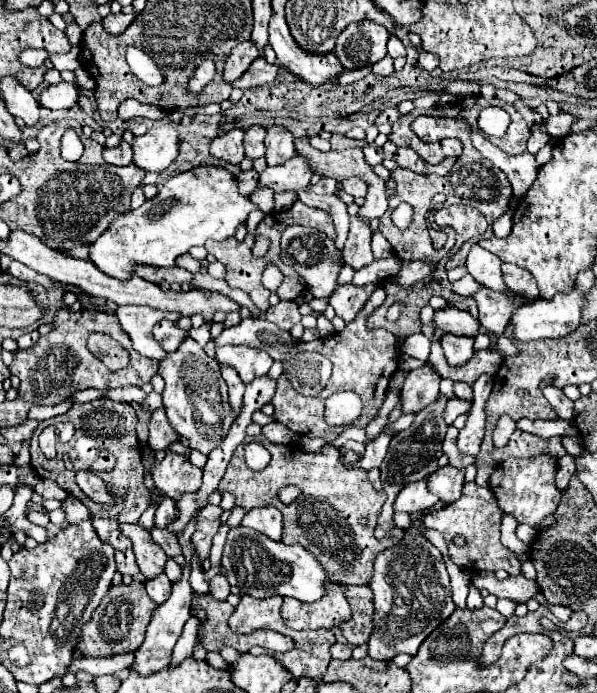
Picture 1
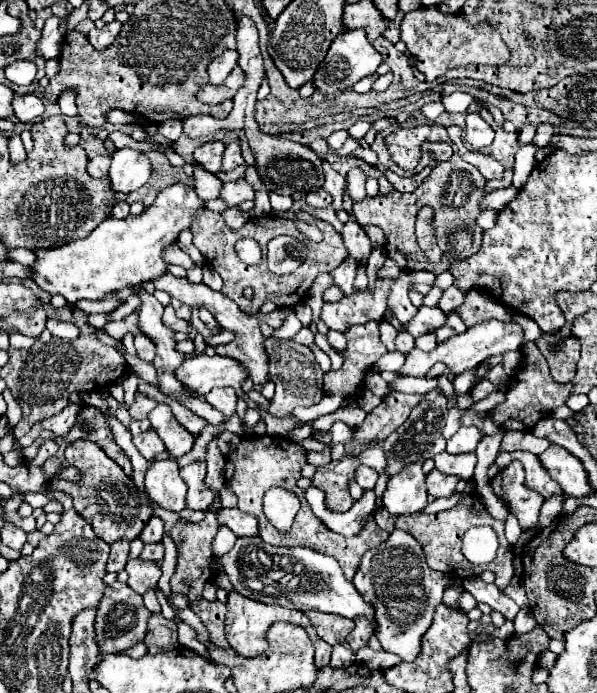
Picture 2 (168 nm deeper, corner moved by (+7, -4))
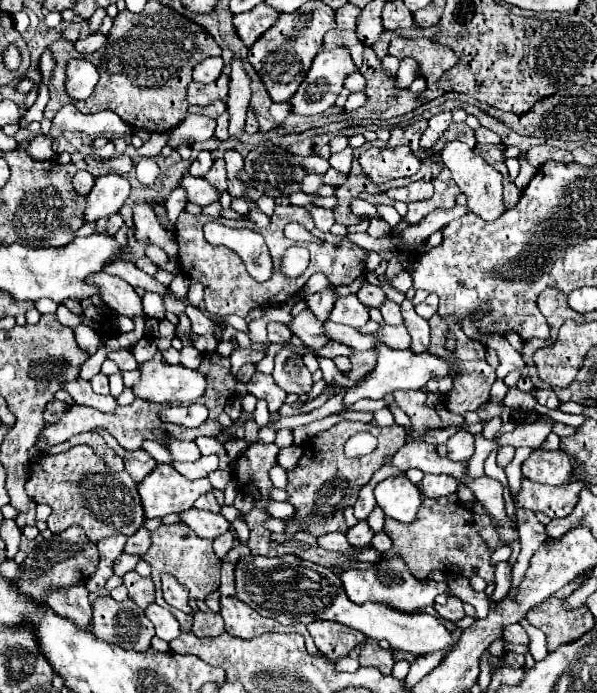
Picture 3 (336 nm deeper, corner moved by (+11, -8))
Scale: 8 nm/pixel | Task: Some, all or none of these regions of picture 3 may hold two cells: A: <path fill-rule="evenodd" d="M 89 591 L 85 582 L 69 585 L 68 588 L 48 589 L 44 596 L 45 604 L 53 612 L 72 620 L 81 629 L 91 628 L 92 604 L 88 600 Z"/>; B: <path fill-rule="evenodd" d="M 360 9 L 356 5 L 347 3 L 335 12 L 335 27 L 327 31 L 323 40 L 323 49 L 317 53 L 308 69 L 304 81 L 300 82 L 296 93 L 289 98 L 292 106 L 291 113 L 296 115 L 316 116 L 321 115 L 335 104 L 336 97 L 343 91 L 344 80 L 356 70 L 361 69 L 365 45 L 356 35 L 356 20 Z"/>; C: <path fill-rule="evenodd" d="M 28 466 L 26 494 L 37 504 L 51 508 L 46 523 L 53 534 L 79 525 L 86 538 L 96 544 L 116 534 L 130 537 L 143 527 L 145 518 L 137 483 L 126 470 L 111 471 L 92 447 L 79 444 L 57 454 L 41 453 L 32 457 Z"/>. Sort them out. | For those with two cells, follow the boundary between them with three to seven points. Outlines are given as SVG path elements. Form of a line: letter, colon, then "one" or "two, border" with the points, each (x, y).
A: one
B: two, border (323, 49), (333, 49), (338, 46), (344, 47), (349, 53), (356, 69)
C: one

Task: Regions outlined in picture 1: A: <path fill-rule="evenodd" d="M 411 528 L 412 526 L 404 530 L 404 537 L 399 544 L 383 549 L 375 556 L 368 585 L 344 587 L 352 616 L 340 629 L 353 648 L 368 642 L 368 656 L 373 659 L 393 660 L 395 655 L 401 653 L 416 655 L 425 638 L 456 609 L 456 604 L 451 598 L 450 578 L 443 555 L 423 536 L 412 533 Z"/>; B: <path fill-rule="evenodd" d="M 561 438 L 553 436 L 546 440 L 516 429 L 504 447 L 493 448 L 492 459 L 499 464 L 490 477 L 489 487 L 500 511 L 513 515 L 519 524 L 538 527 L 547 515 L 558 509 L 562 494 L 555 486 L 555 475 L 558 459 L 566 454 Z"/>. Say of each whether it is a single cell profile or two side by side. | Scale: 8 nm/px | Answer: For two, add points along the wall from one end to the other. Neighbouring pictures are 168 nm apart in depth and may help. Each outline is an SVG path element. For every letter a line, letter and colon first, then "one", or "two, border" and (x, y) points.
A: two, border (368, 585), (372, 592), (373, 604), (373, 629), (368, 641)
B: two, border (557, 460), (550, 455), (544, 454), (531, 457), (510, 457), (499, 463)

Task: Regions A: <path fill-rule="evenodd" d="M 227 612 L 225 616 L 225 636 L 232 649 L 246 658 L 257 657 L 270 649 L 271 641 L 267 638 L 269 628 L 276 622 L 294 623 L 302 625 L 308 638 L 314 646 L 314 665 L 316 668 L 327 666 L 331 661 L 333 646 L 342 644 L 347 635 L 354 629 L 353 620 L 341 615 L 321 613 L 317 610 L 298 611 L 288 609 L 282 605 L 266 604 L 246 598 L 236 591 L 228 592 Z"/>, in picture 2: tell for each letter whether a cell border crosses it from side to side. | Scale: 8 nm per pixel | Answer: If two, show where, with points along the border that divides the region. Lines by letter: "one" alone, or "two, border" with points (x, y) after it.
A: two, border (304, 612), (303, 614), (310, 621), (315, 631), (332, 646)

